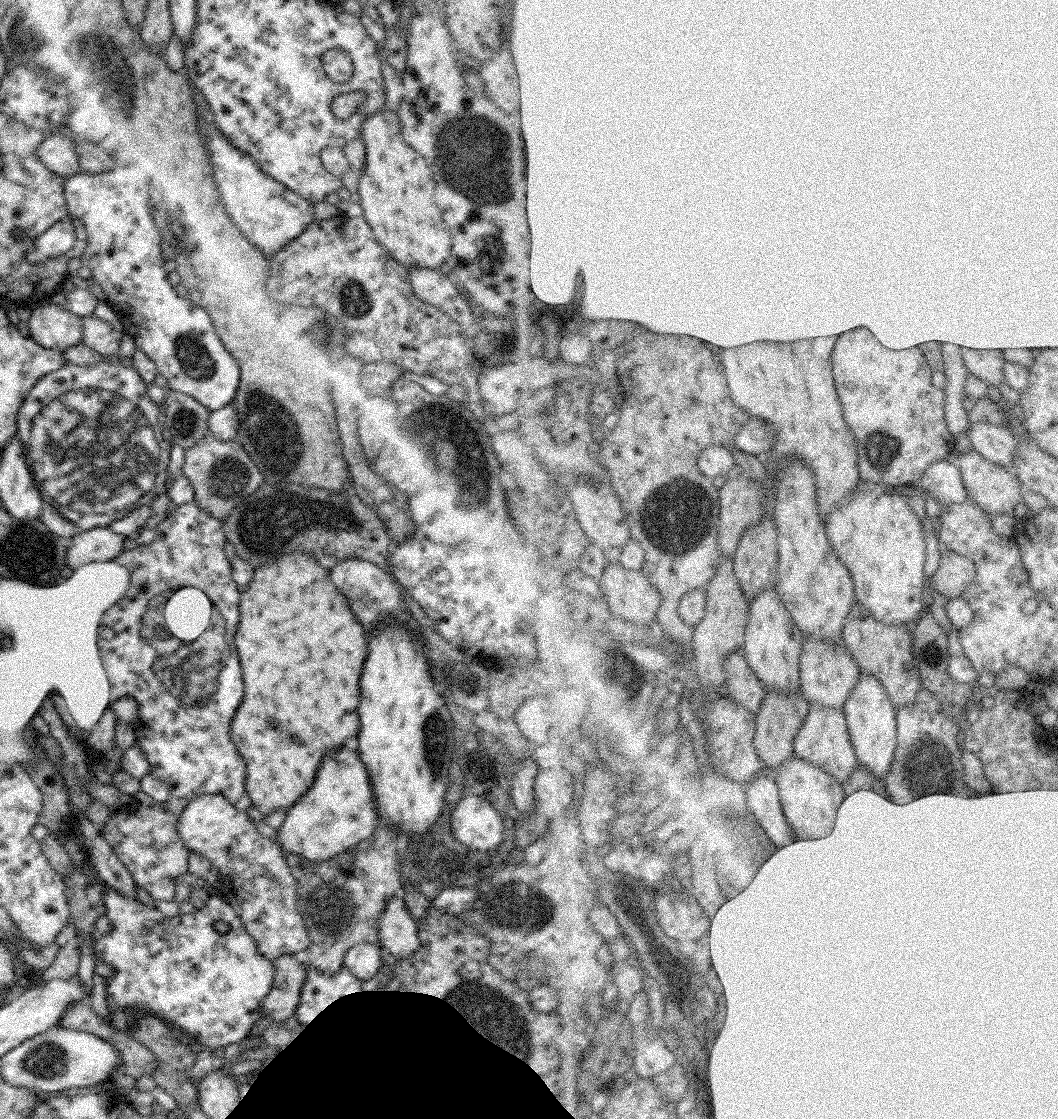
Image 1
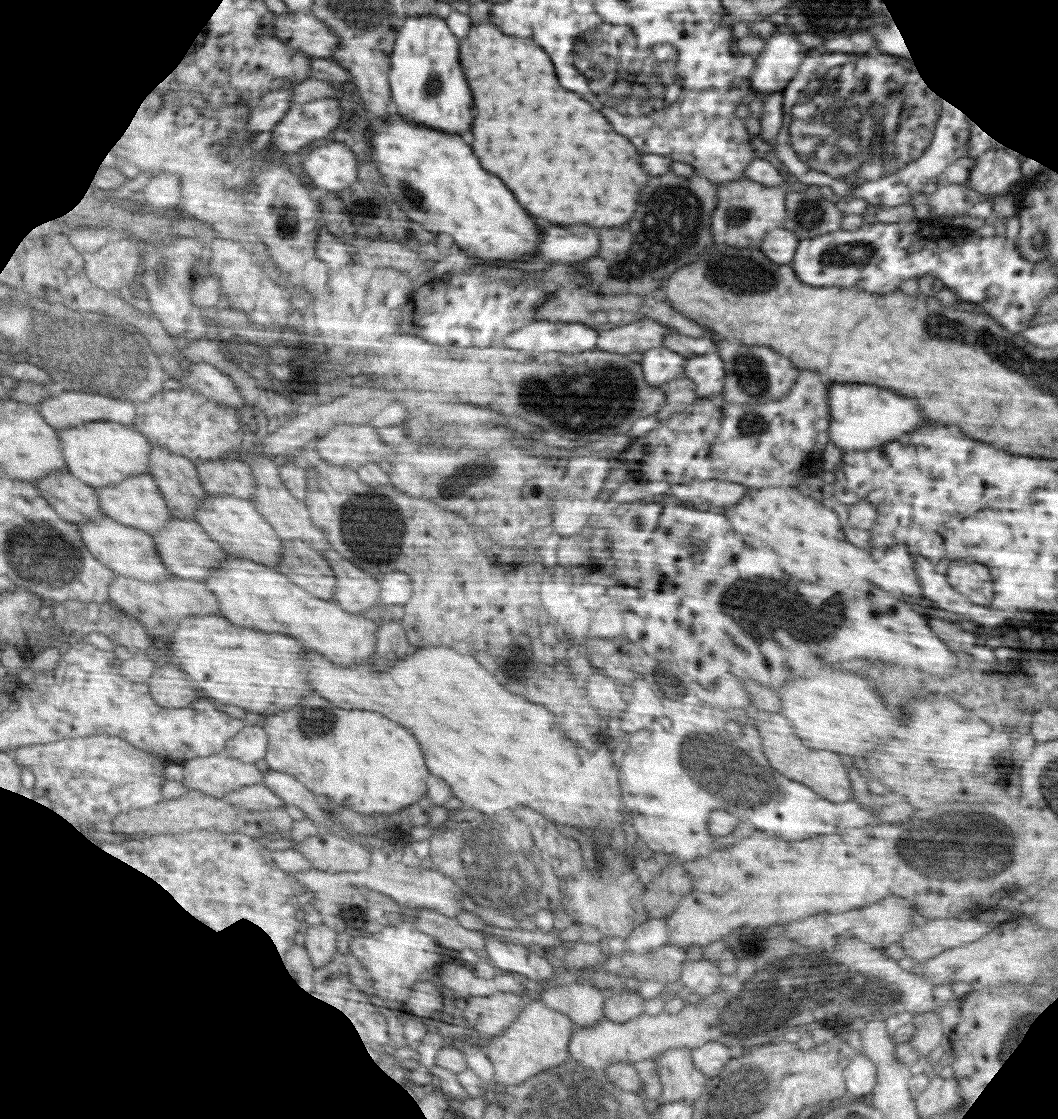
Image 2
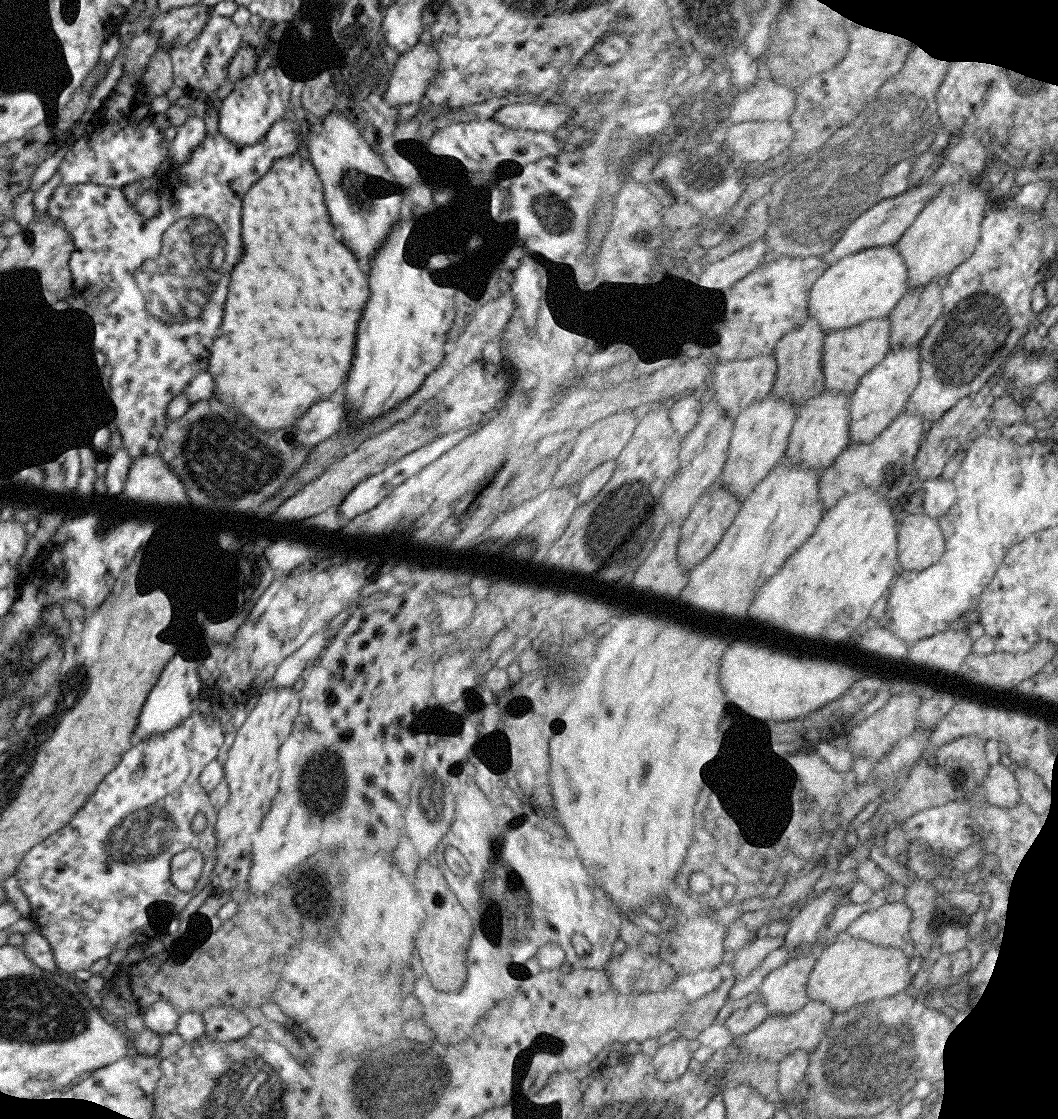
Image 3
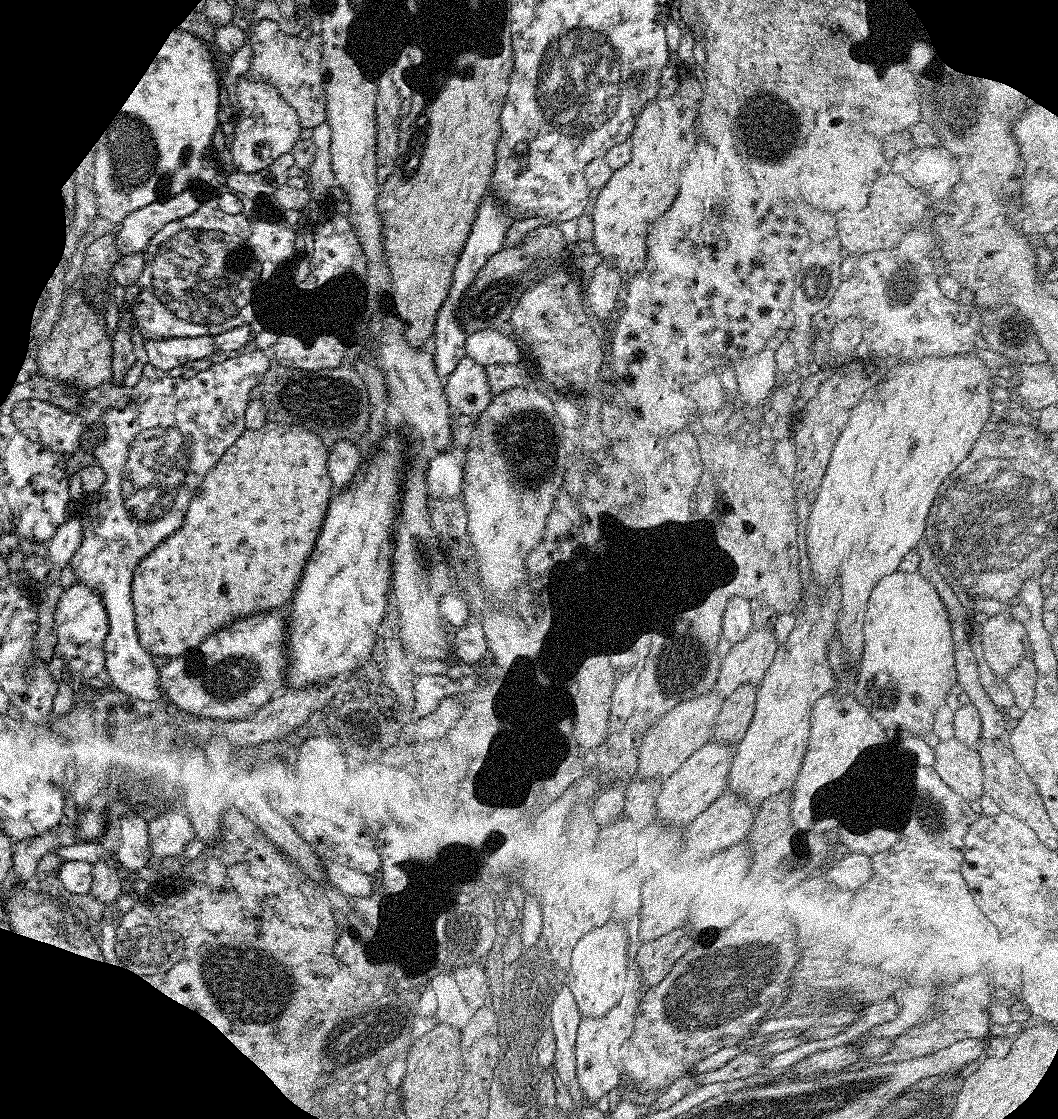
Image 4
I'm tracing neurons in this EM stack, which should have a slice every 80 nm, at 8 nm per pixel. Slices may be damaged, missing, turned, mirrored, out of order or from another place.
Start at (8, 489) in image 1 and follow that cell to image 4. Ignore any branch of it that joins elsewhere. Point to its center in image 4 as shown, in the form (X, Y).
(139, 226)

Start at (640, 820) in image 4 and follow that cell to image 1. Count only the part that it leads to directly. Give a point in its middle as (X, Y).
(744, 687)

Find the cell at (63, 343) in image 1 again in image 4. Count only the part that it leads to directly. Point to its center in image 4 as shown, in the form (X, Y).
(266, 128)

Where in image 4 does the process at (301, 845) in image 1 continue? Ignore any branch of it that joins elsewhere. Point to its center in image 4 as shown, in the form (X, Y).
(240, 667)

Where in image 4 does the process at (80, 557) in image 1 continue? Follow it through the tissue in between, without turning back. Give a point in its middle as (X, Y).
(166, 355)

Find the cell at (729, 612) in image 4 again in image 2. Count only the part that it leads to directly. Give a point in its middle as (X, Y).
(395, 588)

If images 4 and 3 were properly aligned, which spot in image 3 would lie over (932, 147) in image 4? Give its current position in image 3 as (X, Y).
(426, 1037)

